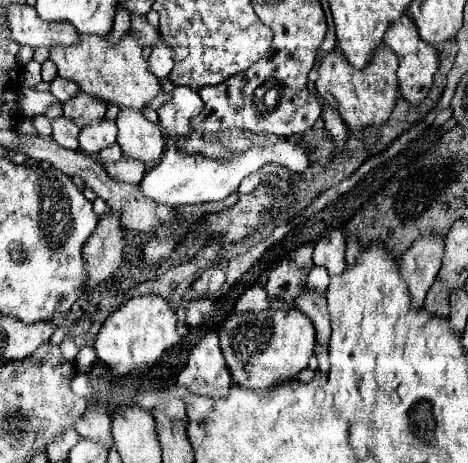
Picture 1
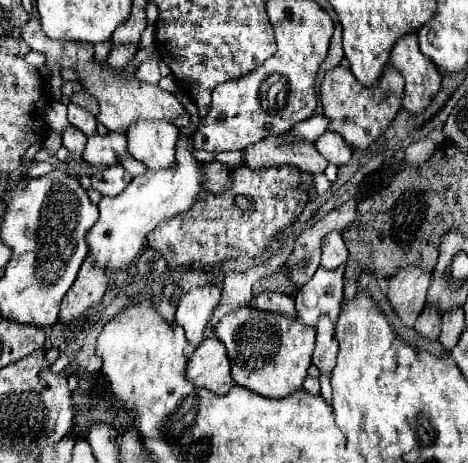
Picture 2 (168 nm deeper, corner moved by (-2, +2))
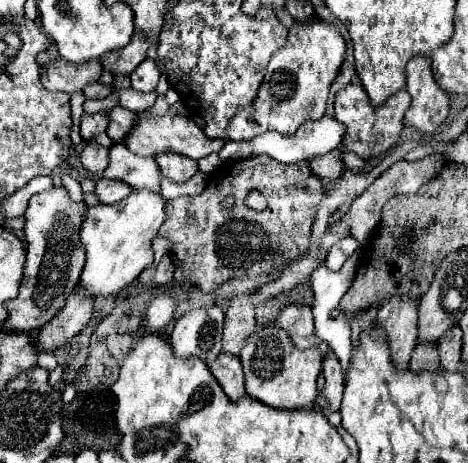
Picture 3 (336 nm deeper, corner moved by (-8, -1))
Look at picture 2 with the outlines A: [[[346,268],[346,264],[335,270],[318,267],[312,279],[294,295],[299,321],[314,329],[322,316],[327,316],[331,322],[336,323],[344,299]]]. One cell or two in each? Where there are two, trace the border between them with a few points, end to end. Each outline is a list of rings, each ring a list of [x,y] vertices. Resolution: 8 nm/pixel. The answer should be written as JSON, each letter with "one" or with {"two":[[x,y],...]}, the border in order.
{"A":"one"}

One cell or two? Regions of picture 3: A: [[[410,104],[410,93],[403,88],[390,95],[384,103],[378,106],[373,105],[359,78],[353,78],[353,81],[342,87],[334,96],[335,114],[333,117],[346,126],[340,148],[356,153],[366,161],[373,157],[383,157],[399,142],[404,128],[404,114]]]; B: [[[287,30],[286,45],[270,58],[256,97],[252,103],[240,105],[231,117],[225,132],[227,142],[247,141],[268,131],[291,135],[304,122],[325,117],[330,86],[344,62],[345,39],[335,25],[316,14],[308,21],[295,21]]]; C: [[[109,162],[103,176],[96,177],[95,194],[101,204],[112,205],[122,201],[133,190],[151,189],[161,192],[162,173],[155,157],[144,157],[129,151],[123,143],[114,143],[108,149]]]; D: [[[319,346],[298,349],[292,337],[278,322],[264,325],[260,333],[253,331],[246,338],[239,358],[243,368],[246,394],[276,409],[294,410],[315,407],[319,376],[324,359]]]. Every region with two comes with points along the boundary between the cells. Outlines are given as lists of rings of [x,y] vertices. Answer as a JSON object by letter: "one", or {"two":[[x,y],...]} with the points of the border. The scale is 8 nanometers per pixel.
{"A":"one","B":"one","C":{"two":[[103,176],[126,182],[133,189]]},"D":"one"}

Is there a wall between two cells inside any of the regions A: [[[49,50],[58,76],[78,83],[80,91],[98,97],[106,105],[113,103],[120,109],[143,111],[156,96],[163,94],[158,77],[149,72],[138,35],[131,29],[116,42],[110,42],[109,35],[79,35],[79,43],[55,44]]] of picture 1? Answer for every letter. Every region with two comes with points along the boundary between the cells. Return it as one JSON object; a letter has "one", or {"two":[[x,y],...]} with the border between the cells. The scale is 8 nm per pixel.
{"A":"one"}

